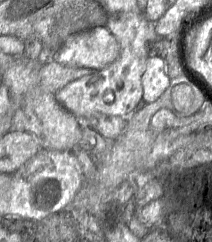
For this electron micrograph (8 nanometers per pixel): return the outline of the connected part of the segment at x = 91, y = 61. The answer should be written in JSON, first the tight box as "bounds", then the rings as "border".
{"bounds":[51,26,119,69],"border":[[[106,26],[68,37],[52,54],[51,61],[76,68],[102,69],[119,55],[119,44]]]}

